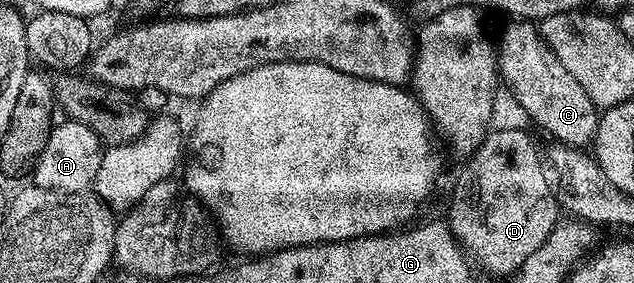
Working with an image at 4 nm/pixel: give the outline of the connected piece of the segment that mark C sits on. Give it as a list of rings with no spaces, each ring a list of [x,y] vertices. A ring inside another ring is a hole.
[[[515,18],[510,23],[497,39],[497,71],[505,88],[507,84],[512,98],[523,107],[524,114],[553,139],[567,144],[563,146],[575,150],[590,145],[595,139],[600,117],[595,103],[585,90],[581,90],[581,82],[557,62],[557,54],[544,44],[532,21]]]

